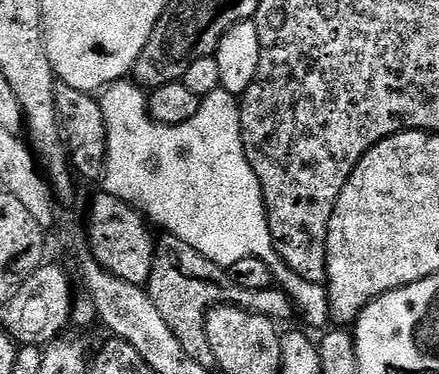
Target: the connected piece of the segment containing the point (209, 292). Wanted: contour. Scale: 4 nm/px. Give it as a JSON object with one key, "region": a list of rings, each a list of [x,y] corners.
{"region":[[[168,233],[164,240],[156,243],[156,258],[152,260],[152,272],[146,284],[148,296],[158,305],[162,317],[173,331],[183,332],[184,323],[205,322],[205,315],[212,308],[225,302],[225,268],[219,267],[213,259],[198,254],[193,247],[188,247],[179,234]]]}

